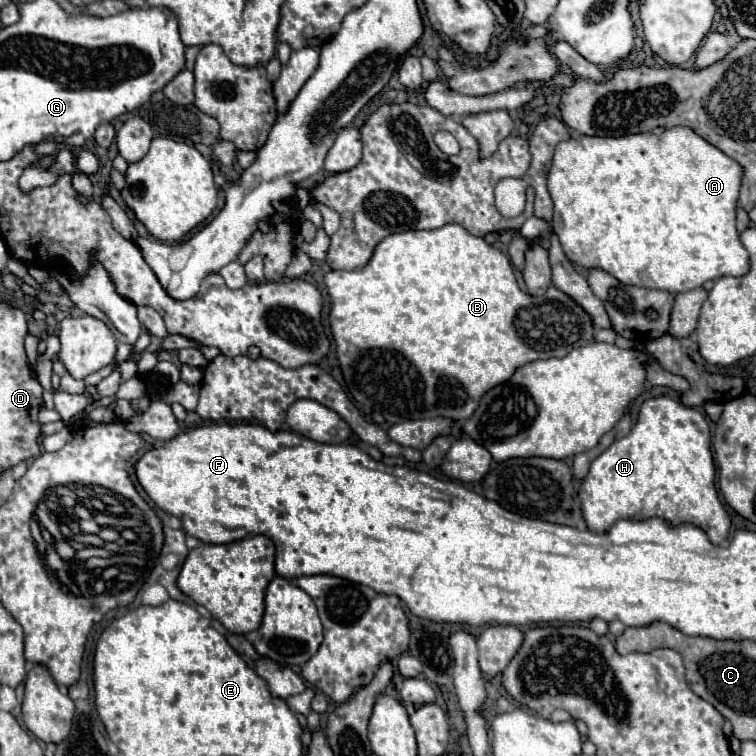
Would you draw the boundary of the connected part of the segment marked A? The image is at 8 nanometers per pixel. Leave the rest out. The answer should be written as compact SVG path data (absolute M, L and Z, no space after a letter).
M675 126L675 128L669 128L669 130L665 130L661 136L655 136L655 134L651 134L651 132L647 132L647 134L631 134L631 136L619 136L619 138L611 138L611 136L607 136L607 138L601 138L601 136L577 136L577 138L571 138L571 140L565 140L565 142L561 142L561 144L557 144L557 148L555 148L555 156L553 156L553 166L551 166L551 170L549 170L549 192L551 192L551 198L553 198L553 202L555 202L555 210L553 210L553 220L549 222L549 226L551 226L551 230L547 230L547 232L555 232L557 234L557 238L559 238L559 242L561 242L561 246L563 246L563 252L565 252L565 256L573 262L573 264L577 264L577 266L581 266L581 268L601 268L601 270L605 270L605 272L609 272L611 276L615 276L619 282L623 282L623 284L633 284L633 286L643 286L643 288L653 288L653 290L665 290L665 292L671 292L671 294L679 294L679 292L687 292L687 290L693 290L693 288L699 288L703 282L707 282L707 280L715 280L715 278L721 278L721 276L745 276L747 272L749 272L749 254L747 254L747 250L745 250L745 246L741 244L741 240L739 240L739 232L737 232L737 228L735 228L735 210L737 210L737 198L739 198L739 188L741 188L741 178L743 178L743 166L739 164L739 162L735 162L733 158L729 158L727 154L723 154L719 148L715 148L715 146L711 146L707 140L703 140L701 136L697 136L691 128L687 128L687 126Z

